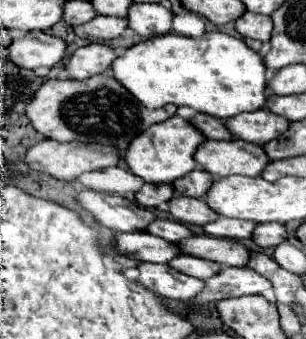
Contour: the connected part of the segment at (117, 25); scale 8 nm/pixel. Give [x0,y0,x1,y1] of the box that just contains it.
[74,16,128,42]

